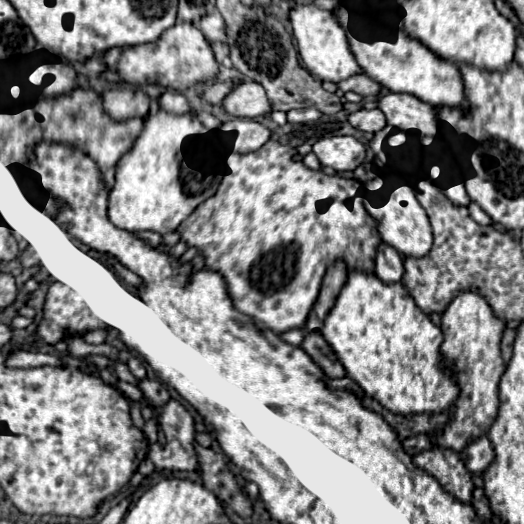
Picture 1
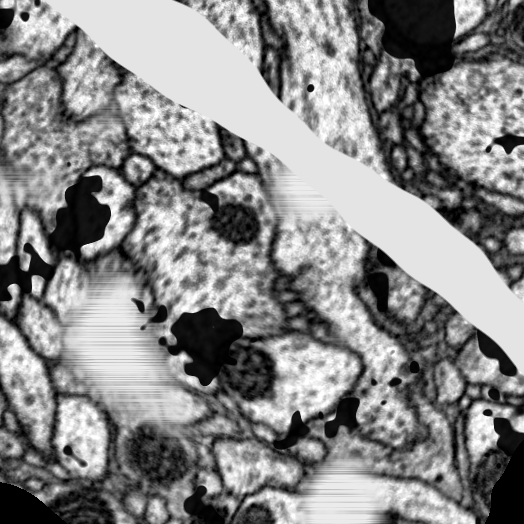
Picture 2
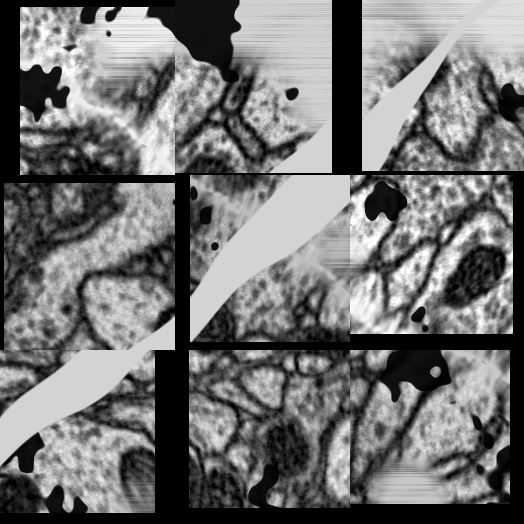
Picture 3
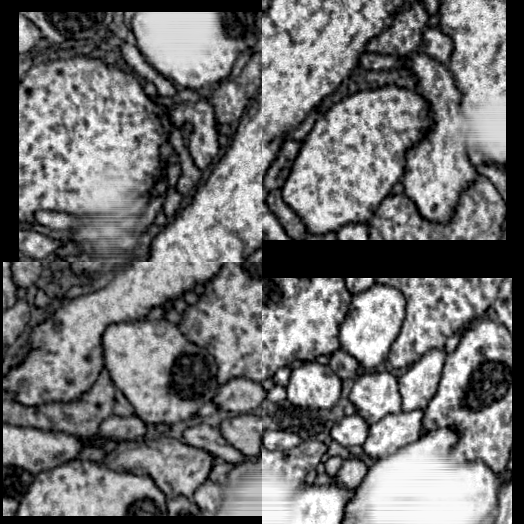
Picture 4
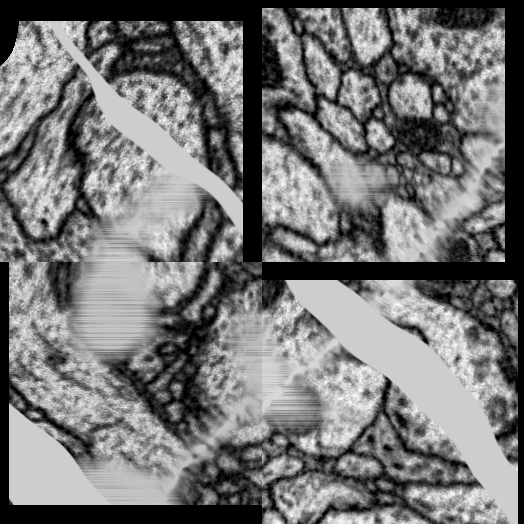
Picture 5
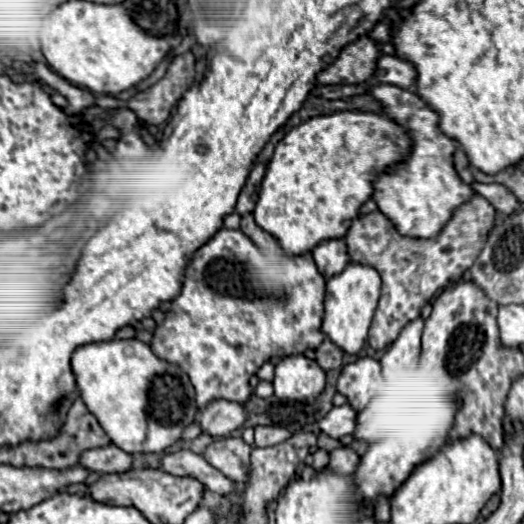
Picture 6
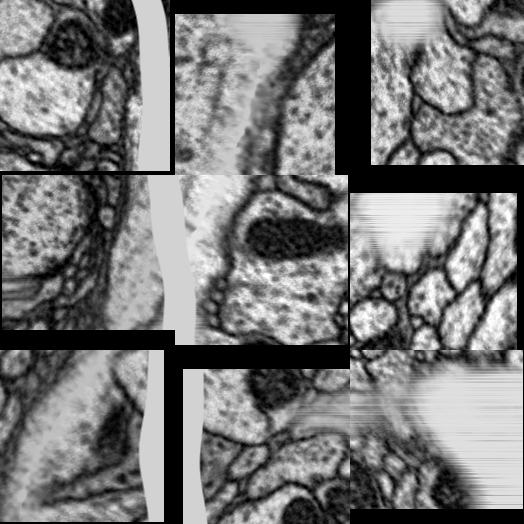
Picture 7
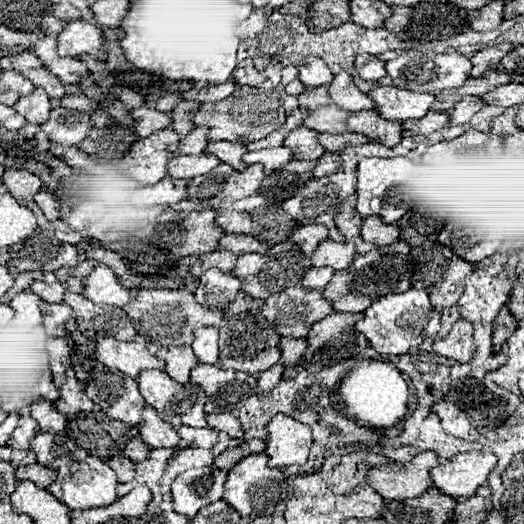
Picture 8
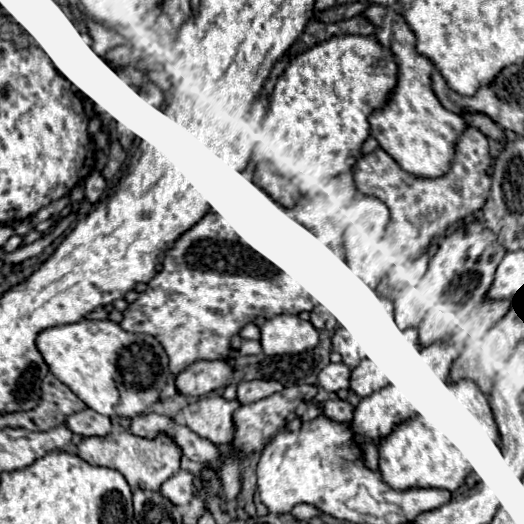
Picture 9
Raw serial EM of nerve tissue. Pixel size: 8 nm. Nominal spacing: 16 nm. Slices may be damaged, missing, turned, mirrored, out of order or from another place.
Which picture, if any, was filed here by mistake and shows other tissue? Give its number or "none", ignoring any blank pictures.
8

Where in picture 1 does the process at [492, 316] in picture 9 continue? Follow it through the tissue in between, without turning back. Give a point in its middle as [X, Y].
[509, 155]

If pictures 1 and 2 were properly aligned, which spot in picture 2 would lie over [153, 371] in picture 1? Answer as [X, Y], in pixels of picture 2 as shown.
[384, 150]

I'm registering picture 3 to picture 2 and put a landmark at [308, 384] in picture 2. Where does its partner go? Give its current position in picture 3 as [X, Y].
[123, 320]

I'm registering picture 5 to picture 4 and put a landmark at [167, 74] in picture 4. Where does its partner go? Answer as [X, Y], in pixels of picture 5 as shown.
[186, 297]

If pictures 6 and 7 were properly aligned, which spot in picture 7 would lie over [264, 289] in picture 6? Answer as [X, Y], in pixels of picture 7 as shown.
[319, 238]

